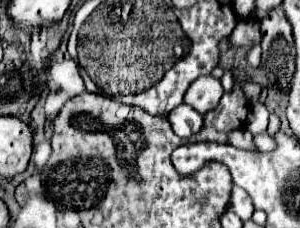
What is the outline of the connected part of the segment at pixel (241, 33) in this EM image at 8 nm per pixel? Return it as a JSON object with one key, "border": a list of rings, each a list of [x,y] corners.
{"border":[[[243,19],[237,23],[233,33],[227,37],[233,47],[251,47],[261,41],[259,21],[257,19]]]}

